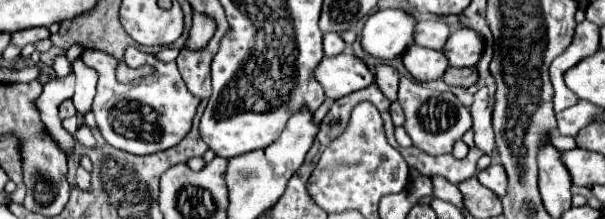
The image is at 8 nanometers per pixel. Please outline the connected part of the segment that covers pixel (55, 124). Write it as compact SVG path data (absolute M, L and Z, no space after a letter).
M71 71L67 77L49 79L43 85L41 97L37 99L37 107L41 109L41 119L45 121L49 135L55 139L59 149L63 149L67 155L75 151L75 139L63 129L61 119L57 117L57 107L61 105L61 101L73 97L73 89L75 89L75 73Z

